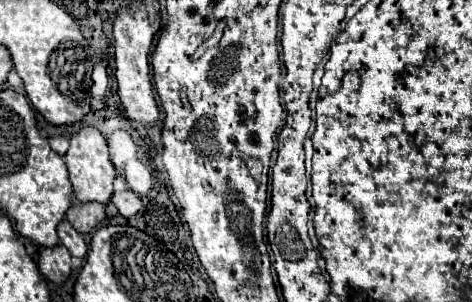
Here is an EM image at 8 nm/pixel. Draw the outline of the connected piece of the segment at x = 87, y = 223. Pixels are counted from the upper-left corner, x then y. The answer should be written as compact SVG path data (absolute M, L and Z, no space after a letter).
M91 202L91 204L79 204L79 206L71 206L67 212L67 220L69 224L81 232L81 234L91 234L95 232L97 226L101 226L105 222L105 206L99 206L99 202Z

